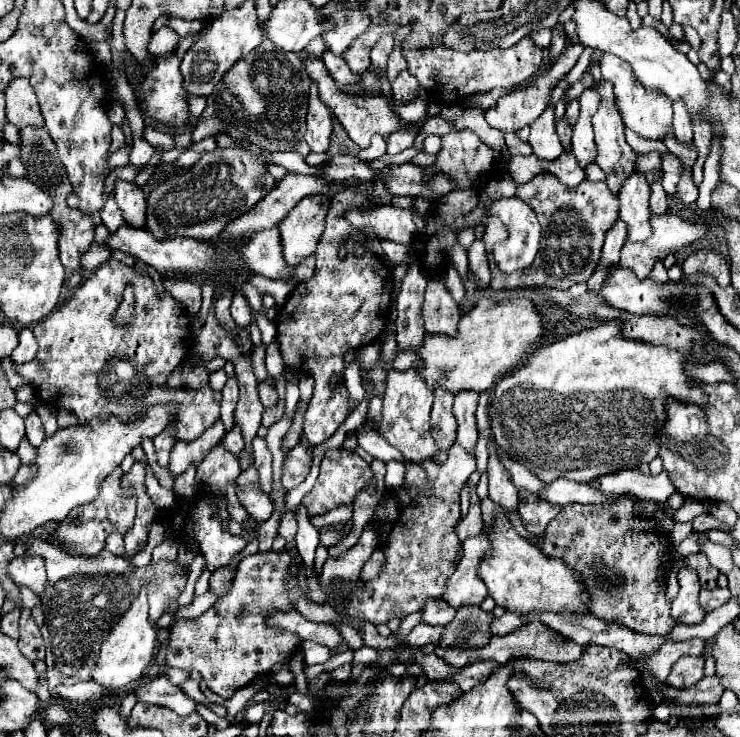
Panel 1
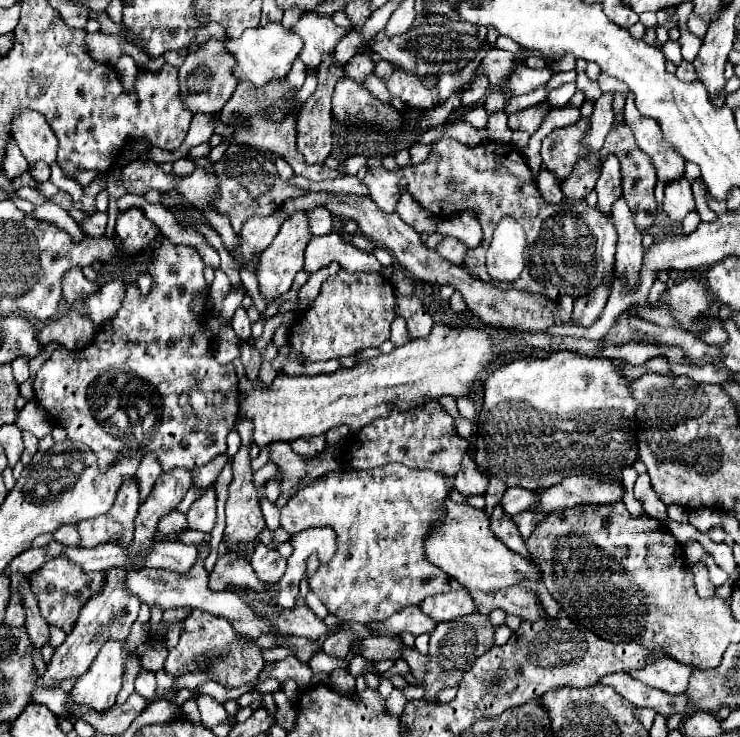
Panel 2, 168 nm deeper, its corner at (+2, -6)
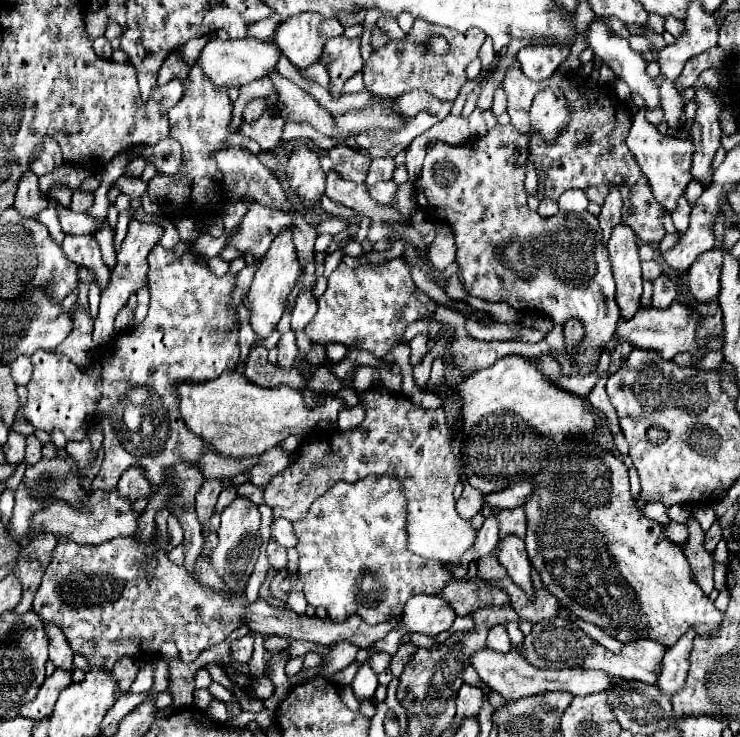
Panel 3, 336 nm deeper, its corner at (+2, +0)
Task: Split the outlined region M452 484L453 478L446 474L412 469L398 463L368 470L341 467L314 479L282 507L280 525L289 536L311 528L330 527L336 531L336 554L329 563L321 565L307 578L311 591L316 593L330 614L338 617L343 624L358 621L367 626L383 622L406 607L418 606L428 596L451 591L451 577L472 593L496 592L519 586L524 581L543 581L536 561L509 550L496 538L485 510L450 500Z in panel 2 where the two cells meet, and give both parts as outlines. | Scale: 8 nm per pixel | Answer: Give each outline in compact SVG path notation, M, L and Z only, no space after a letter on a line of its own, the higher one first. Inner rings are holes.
M391 463L387 466L368 470L349 470L348 467L341 467L338 471L332 471L331 473L326 473L326 475L314 479L310 485L306 485L306 487L300 489L300 491L282 507L280 525L289 533L289 536L299 534L300 531L311 528L330 527L333 531L336 531L336 554L333 555L329 563L321 565L312 576L307 578L311 591L316 593L330 614L338 617L343 624L350 623L351 621L358 621L358 623L367 626L370 623L383 622L385 619L392 617L396 612L400 612L406 607L418 606L418 604L423 603L424 599L428 598L428 596L444 594L451 591L449 585L451 577L448 577L446 572L441 571L440 567L434 565L426 558L425 543L428 534L430 534L430 530L435 530L437 523L445 514L444 502L446 499L449 499L452 484L453 478L449 478L446 474L428 469L412 469L398 463Z
M446 499L445 514L437 523L435 530L430 530L425 543L426 558L434 565L453 577L466 589L476 591L496 592L519 586L524 581L538 583L543 581L540 567L531 558L522 557L501 543L493 534L490 517L486 511L481 511L468 504L453 503Z

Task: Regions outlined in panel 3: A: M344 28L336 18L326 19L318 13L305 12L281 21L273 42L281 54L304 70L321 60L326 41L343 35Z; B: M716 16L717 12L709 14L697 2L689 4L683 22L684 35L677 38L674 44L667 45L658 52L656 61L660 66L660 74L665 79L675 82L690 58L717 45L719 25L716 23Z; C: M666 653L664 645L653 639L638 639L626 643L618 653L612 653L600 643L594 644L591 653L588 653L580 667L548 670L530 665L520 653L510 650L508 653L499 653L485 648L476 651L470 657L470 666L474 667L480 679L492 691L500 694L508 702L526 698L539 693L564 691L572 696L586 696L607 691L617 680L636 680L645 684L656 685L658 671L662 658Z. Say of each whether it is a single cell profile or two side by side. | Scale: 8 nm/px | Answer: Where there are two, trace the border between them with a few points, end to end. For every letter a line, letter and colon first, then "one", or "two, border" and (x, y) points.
A: one
B: one
C: two, border (579, 667), (598, 669), (617, 679)

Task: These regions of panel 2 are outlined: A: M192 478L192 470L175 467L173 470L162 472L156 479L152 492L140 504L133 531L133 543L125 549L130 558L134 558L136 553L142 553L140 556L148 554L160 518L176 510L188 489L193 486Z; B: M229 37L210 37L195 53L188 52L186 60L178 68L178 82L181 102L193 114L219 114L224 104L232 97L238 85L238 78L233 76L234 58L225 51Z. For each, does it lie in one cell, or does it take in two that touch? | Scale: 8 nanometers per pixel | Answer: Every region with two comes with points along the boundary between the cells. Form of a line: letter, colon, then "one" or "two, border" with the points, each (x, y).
A: one
B: one

